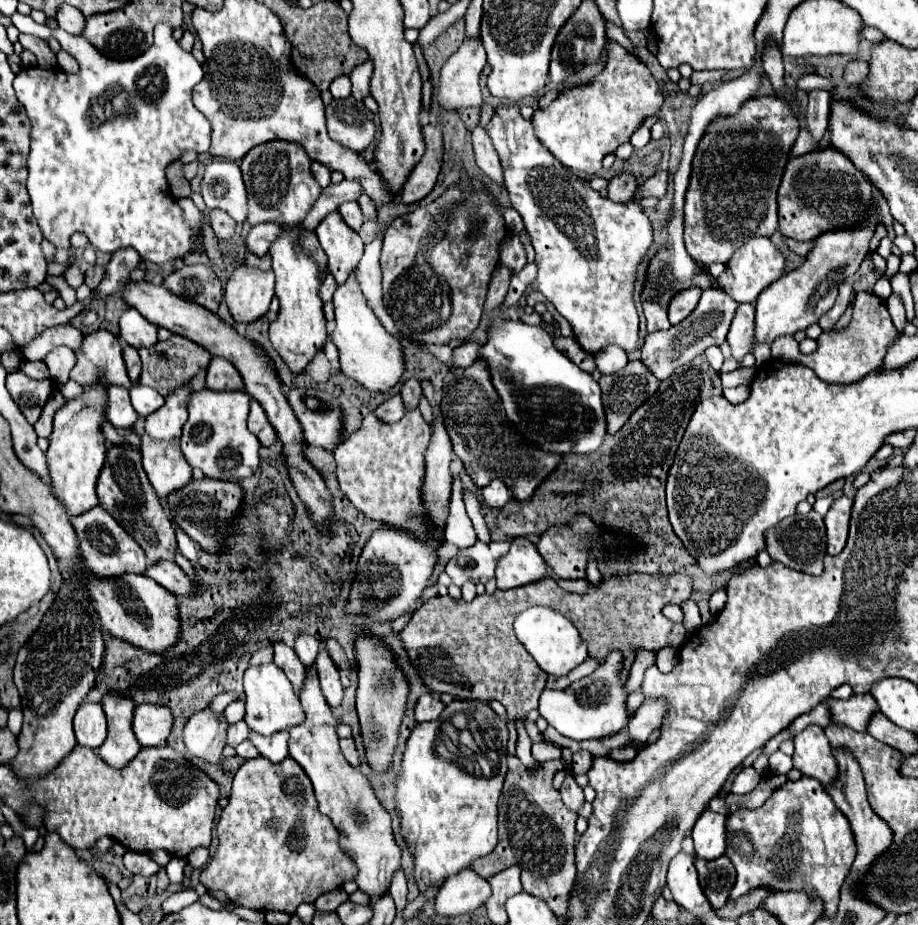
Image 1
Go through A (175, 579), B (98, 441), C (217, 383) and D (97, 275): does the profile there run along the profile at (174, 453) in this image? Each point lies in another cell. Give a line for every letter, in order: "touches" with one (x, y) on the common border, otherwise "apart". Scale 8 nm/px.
A: apart
B: apart
C: apart
D: apart

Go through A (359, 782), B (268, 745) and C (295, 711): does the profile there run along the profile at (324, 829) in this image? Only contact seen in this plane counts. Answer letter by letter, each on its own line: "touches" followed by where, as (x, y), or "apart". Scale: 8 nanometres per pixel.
A: touches (325, 815)
B: touches (271, 760)
C: apart

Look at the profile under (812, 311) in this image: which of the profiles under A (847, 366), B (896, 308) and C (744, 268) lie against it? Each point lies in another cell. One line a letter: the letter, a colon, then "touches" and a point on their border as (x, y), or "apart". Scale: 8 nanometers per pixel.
A: touches (782, 335)
B: apart
C: touches (767, 286)

